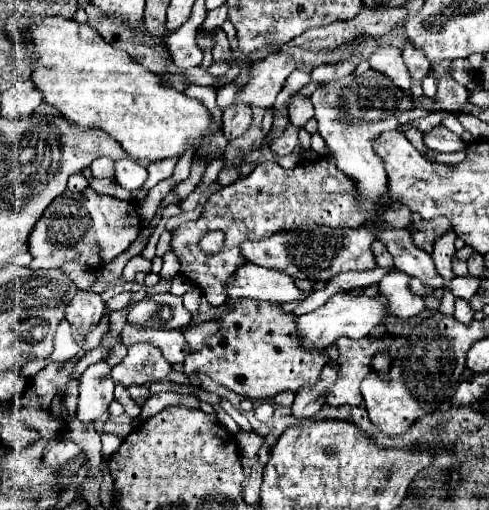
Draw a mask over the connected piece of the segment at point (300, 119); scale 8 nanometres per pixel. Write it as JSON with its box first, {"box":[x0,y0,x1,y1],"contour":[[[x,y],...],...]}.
{"box":[289,96,313,128],"contour":[[[295,96],[289,106],[289,120],[295,128],[303,128],[313,116],[313,104],[307,96]]]}

